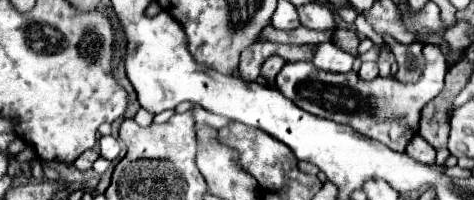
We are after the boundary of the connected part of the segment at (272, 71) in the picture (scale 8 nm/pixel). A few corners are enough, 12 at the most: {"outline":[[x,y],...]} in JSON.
{"outline":[[270,57],[264,61],[261,75],[275,88],[275,78],[284,59]]}

